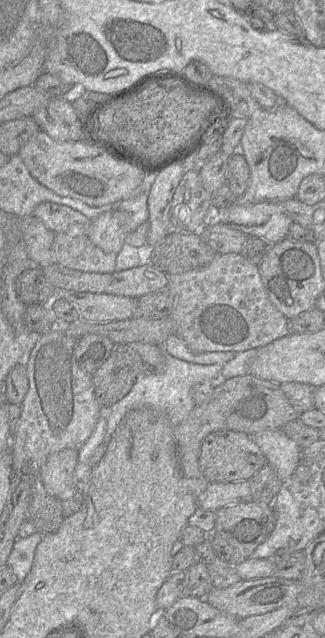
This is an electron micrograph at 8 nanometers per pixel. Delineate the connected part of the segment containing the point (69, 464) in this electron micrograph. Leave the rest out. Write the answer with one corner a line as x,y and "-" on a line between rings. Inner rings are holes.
65,448
49,455
40,470
40,479
46,491
61,500
78,490
74,485
77,464
77,449

